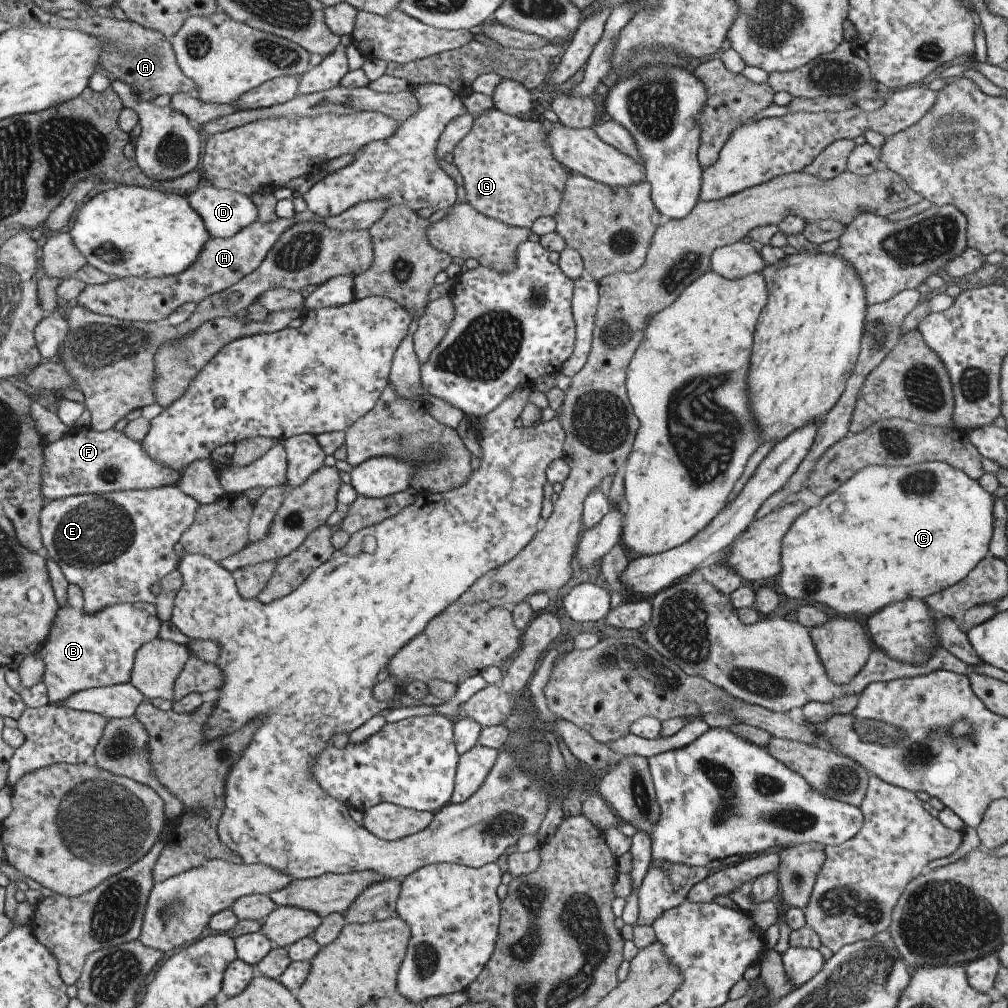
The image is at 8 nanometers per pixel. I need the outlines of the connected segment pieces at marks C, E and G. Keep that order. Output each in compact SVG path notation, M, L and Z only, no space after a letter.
M925 461L907 466L866 466L848 478L841 486L820 498L819 504L805 509L795 517L786 530L780 544L780 569L778 584L782 597L799 600L803 604L823 604L829 610L843 616L869 616L891 602L901 602L906 598L922 599L931 593L939 592L954 582L961 580L988 554L988 542L992 533L992 496L983 490L977 481L971 480L962 470L953 468L941 461Z
M177 486L157 487L143 490L113 491L103 494L83 493L82 495L63 497L62 499L55 499L54 501L46 501L45 504L43 504L42 509L38 512L40 539L42 540L43 548L46 552L45 555L47 558L51 558L51 560L57 563L57 566L59 566L65 580L68 583L76 584L81 589L84 611L92 613L103 608L105 605L118 602L144 602L151 604L154 602L155 593L150 591L150 586L158 586L159 580L163 578L165 574L176 568L180 555L173 551L173 546L175 546L175 542L178 542L183 531L193 522L199 505L200 504L197 503L191 496L184 494Z
M489 109L487 112L483 112L483 114L481 114L479 117L473 119L469 132L467 132L467 134L461 138L461 140L457 142L457 144L451 150L452 163L457 167L457 170L460 172L460 177L462 178L466 203L470 204L471 208L474 208L479 214L515 228L523 227L524 229L529 229L531 223L537 217L551 217L552 214L557 210L558 204L560 203L560 196L562 190L564 189L565 181L567 180L569 172L560 162L557 162L552 157L551 149L544 141L545 138L546 125L544 121L531 120L531 118L523 120L523 118L503 114L497 109Z

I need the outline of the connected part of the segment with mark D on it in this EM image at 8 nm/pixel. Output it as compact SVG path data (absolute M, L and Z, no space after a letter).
M199 186L185 198L211 237L233 236L256 221L256 208L250 197L235 191Z

